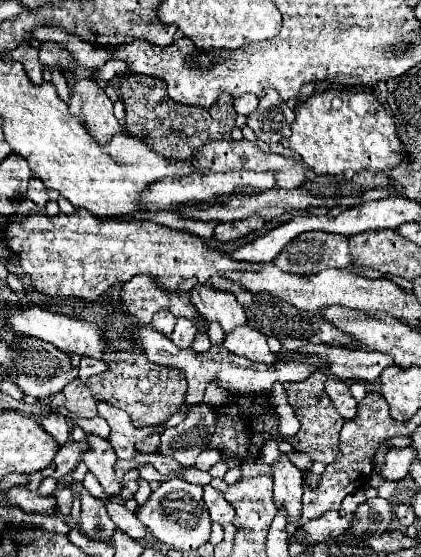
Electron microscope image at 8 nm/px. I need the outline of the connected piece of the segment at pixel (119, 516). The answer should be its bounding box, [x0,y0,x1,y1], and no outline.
[106,499,146,541]

